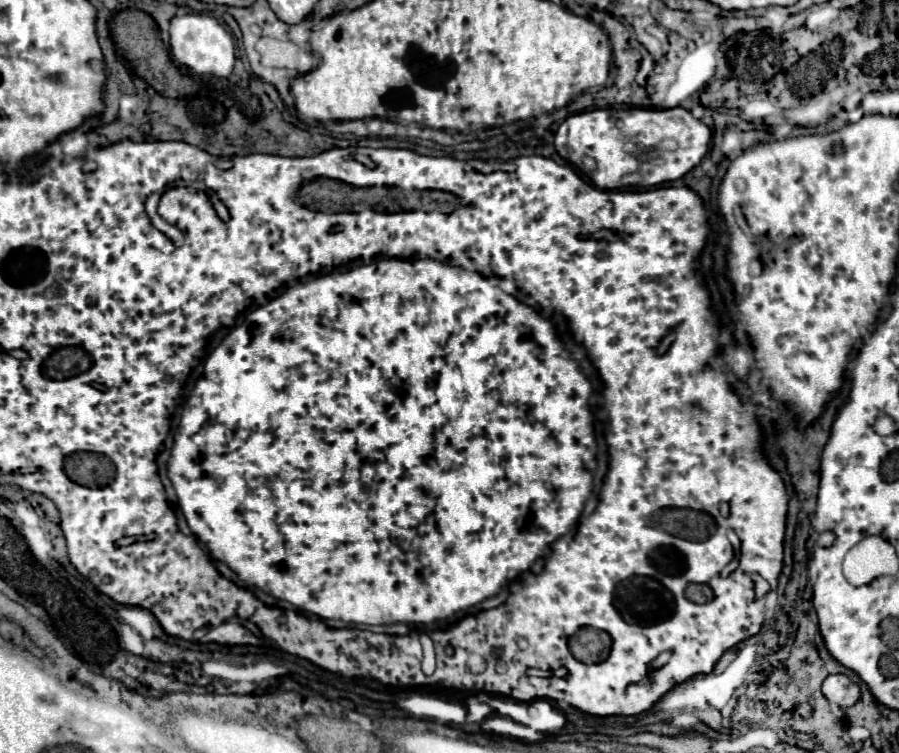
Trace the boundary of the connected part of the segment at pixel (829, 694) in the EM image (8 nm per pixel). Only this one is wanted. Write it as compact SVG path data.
M829 675L823 681L823 695L829 703L839 707L851 707L861 699L859 685L853 683L847 675Z

